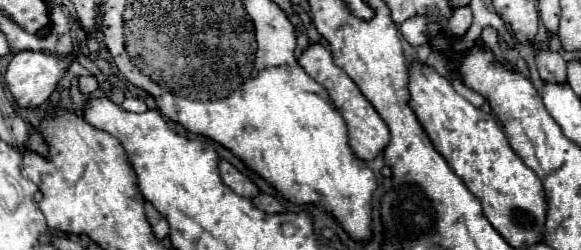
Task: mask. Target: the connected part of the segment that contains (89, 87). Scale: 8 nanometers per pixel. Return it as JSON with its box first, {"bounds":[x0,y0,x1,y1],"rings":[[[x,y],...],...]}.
{"bounds":[80,75,98,95],"rings":[[[86,75],[86,77],[80,77],[80,91],[86,93],[86,95],[92,95],[96,89],[98,89],[98,79],[94,75]]]}

